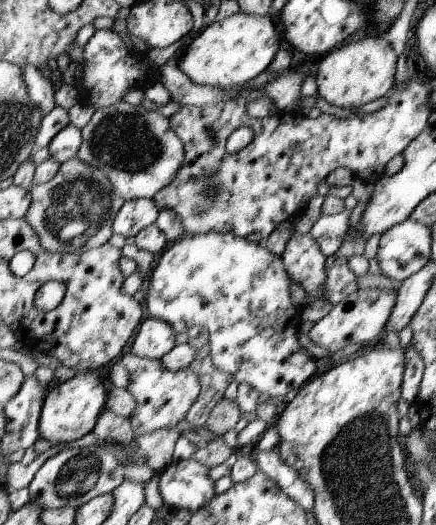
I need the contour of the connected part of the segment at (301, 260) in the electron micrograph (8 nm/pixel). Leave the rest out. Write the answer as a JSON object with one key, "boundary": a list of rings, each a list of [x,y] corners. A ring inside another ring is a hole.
{"boundary":[[[294,230],[285,244],[281,259],[288,278],[300,284],[310,301],[324,300],[320,294],[326,282],[325,256],[309,232],[303,234]]]}

